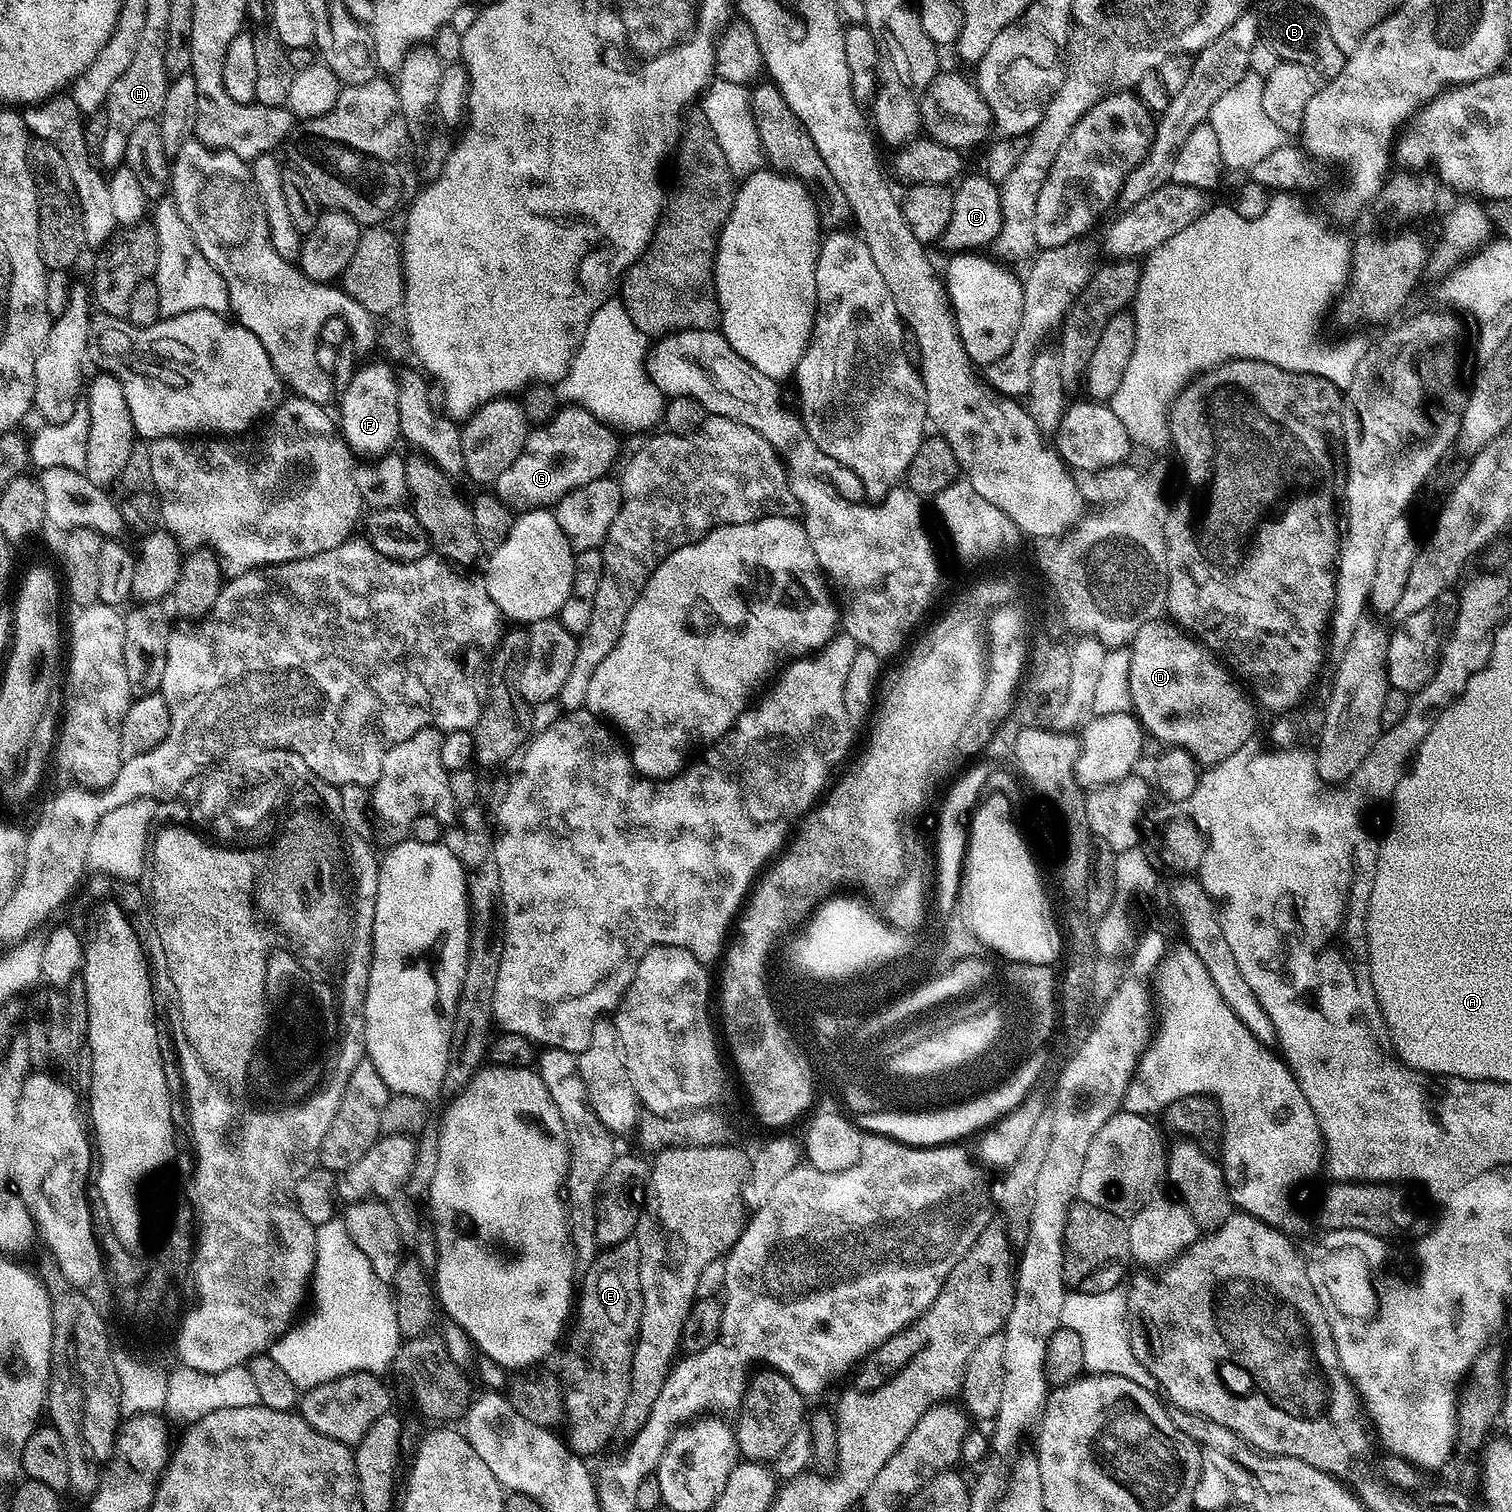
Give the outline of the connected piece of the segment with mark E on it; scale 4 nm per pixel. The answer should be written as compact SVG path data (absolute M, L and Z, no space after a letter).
M633 1238L605 1247L591 1264L578 1284L578 1303L574 1308L574 1323L563 1345L564 1357L560 1360L558 1375L564 1392L564 1415L566 1417L566 1443L577 1456L591 1458L608 1444L608 1439L620 1428L622 1410L626 1406L626 1394L630 1390L630 1366L636 1345L638 1326L642 1318L642 1290L638 1270L640 1255L638 1242Z

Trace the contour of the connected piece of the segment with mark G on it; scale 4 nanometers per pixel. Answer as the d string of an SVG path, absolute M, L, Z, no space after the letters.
M560 406L552 419L533 427L524 452L514 458L510 470L496 480L494 492L502 503L517 513L551 509L558 501L586 482L609 475L620 456L617 429L604 424L594 414L579 406Z

